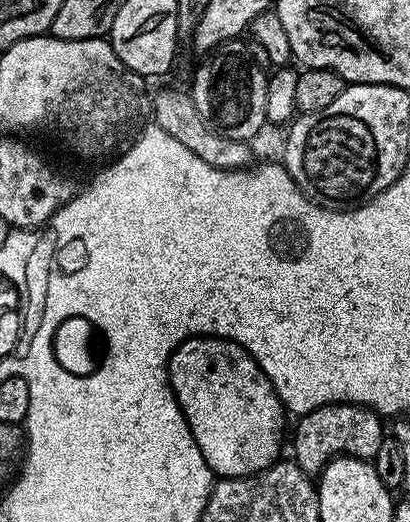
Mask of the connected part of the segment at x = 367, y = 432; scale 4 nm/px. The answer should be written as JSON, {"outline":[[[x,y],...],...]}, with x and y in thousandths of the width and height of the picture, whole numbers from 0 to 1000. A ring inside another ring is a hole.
{"outline":[[[790,776],[756,791],[737,791],[722,801],[724,816],[712,816],[715,868],[710,881],[741,906],[780,908],[793,889],[817,875],[876,875],[907,879],[924,864],[924,849],[944,841],[944,822],[932,801],[910,784],[888,784],[883,776]]]}

